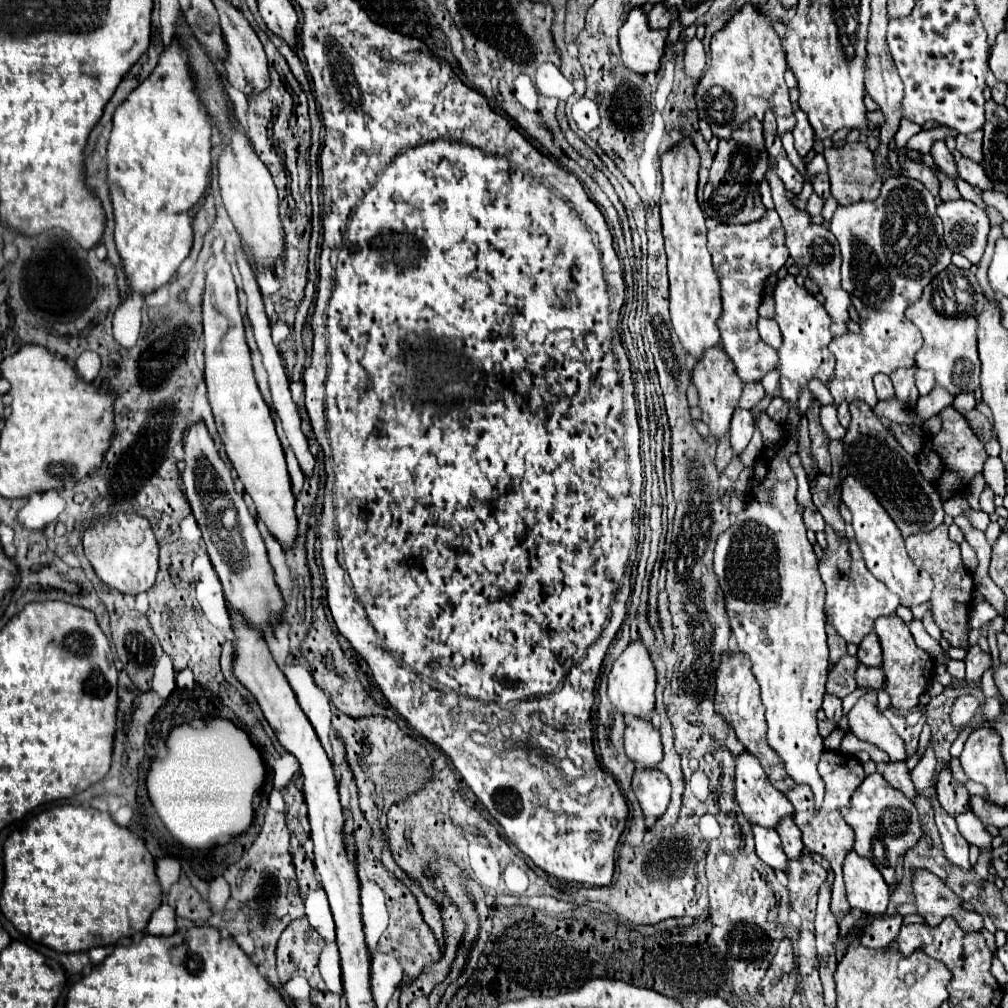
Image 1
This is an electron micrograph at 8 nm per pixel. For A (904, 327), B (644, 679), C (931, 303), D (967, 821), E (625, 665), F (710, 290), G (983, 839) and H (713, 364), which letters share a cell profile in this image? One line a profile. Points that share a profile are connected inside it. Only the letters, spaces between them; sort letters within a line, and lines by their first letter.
A
B E
C
D G
F
H

